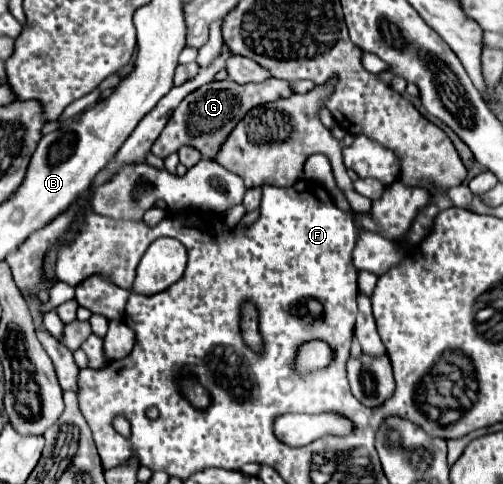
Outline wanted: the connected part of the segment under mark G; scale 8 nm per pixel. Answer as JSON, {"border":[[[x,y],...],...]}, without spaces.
{"border":[[[230,79],[226,81],[212,81],[202,85],[202,89],[196,89],[194,93],[186,95],[182,99],[182,103],[174,109],[174,113],[170,115],[164,131],[160,133],[160,137],[154,141],[152,145],[152,153],[160,159],[166,159],[168,155],[176,153],[180,147],[190,145],[194,149],[198,149],[202,153],[202,157],[216,157],[220,145],[224,145],[226,137],[232,133],[234,125],[238,125],[238,121],[242,121],[242,117],[264,103],[276,101],[276,99],[284,99],[294,95],[292,87],[288,85],[288,81],[282,79],[266,79],[262,83],[234,83]]]}

